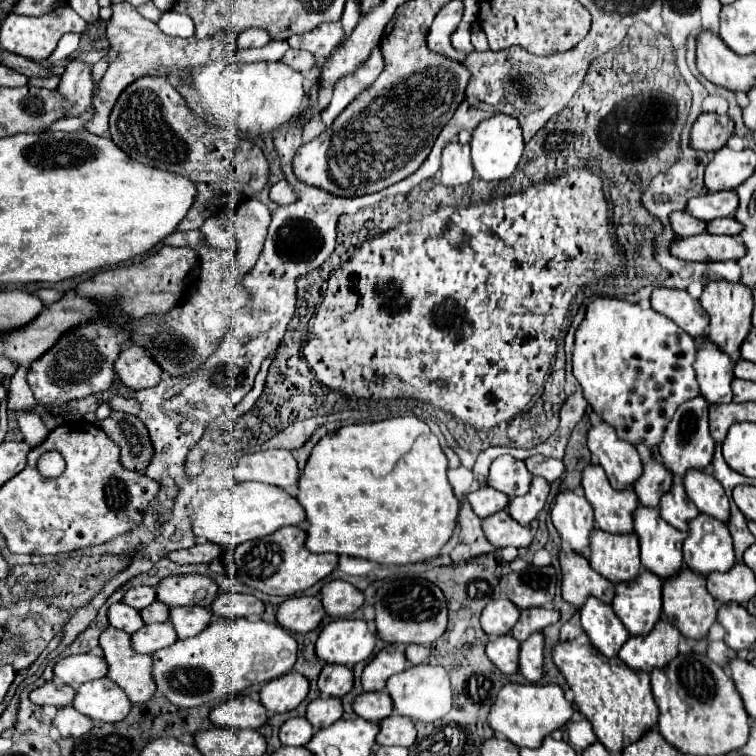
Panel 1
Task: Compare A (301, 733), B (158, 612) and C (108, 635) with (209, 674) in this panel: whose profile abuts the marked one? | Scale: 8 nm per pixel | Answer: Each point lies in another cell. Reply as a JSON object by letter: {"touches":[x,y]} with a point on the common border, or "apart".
{"A":"apart","B":"apart","C":{"touches":[152,674]}}

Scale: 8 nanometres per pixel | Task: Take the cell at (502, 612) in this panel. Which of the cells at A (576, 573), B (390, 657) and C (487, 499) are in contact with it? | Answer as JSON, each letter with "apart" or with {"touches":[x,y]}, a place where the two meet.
{"A":"apart","B":"apart","C":"apart"}

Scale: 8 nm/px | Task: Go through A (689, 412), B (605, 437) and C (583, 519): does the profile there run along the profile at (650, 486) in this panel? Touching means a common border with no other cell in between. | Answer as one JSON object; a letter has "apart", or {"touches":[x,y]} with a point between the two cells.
{"A":{"touches":[665,466]},"B":{"touches":[639,477]},"C":"apart"}

